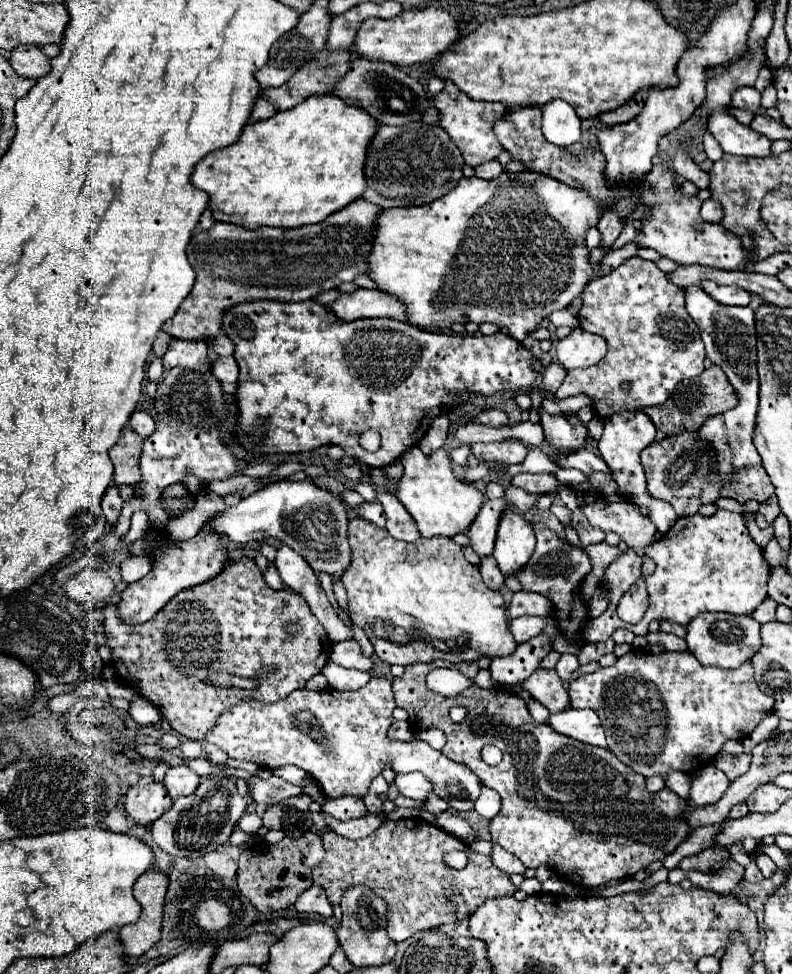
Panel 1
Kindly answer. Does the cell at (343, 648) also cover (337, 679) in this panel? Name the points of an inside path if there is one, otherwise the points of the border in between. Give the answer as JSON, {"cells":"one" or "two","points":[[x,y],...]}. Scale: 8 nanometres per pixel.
{"cells":"two","points":[[329,661],[332,661],[335,665],[343,666],[344,668],[370,672]]}

